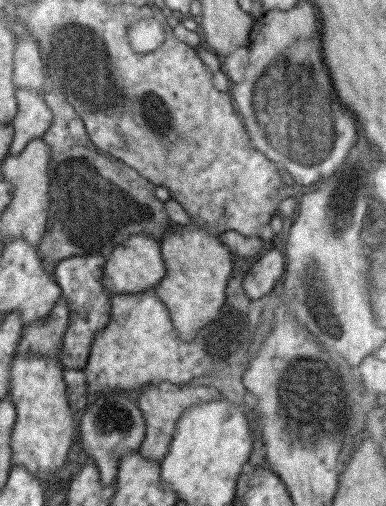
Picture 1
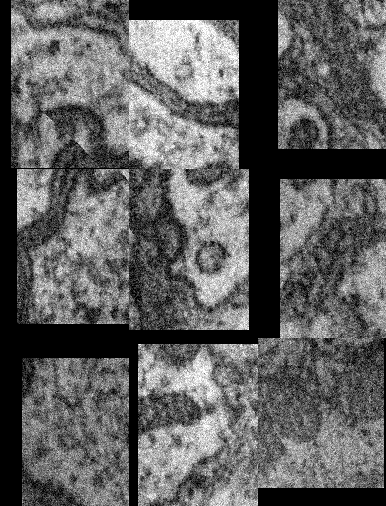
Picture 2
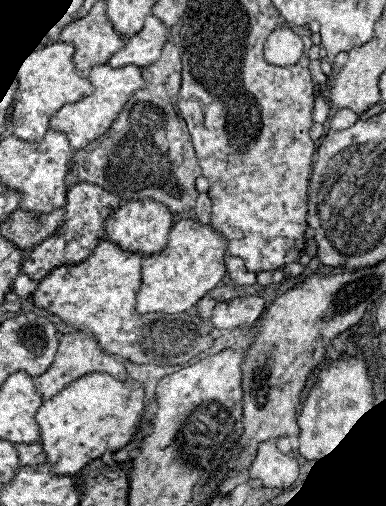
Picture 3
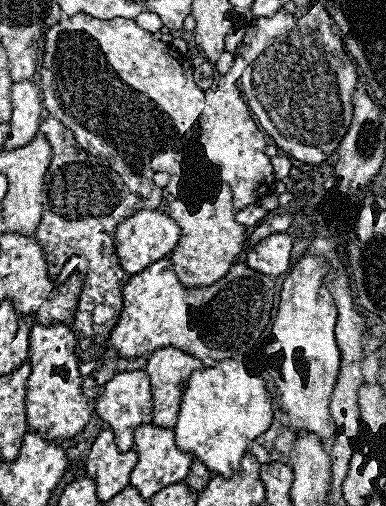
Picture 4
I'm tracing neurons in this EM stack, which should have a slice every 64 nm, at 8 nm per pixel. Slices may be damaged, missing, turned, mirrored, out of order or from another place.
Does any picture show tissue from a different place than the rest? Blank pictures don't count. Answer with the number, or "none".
2

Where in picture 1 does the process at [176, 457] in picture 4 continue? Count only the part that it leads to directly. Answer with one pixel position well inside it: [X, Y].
[140, 499]

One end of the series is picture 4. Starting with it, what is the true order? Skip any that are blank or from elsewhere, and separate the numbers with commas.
4, 3, 1

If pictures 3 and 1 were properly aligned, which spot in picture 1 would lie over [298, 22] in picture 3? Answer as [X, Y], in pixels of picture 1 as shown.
[140, 5]

